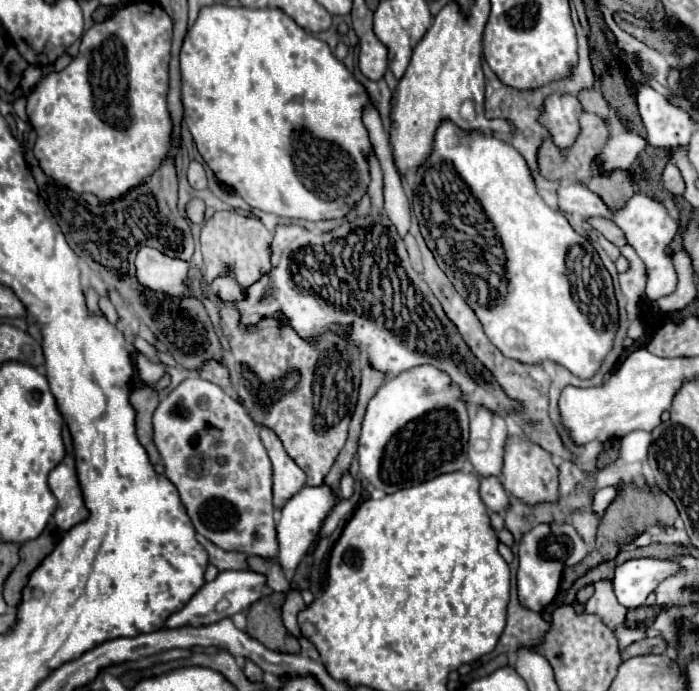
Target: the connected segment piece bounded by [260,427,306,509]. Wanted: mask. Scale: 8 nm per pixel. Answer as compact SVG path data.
M260 427L260 439L262 439L266 453L274 467L274 507L282 509L284 503L288 499L292 499L292 495L296 495L296 491L300 491L300 487L304 487L306 475L288 457L288 453L284 451L284 447L274 431Z

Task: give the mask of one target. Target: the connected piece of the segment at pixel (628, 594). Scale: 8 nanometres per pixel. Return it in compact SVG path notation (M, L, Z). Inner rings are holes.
M632 559L616 567L616 597L628 609L644 605L646 597L670 575L680 571L678 561Z

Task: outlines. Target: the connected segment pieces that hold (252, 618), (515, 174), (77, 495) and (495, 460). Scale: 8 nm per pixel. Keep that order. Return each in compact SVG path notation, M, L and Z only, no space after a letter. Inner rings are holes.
M272 593L254 603L248 613L248 635L258 639L264 647L284 653L300 653L300 643L290 643L290 633L282 623L282 605L286 595Z
M444 121L436 131L432 155L416 173L412 211L440 269L472 307L484 327L484 333L504 357L528 365L552 361L566 367L580 379L592 379L600 371L604 357L612 351L614 331L594 329L588 317L578 309L572 299L566 269L568 249L572 245L586 247L588 239L578 235L562 213L556 213L544 203L544 199L536 193L524 157L512 145L494 135L486 137L476 131L466 133L454 123ZM494 253L502 253L504 257L498 259ZM492 273L498 275L498 291L492 291L492 285L488 285Z
M66 455L52 469L52 473L48 477L48 485L50 485L50 491L54 493L54 497L58 499L58 509L54 513L54 519L62 531L68 531L76 523L82 523L88 519L88 509L82 499L72 455Z
M480 407L470 419L468 459L480 477L500 477L504 465L506 421Z

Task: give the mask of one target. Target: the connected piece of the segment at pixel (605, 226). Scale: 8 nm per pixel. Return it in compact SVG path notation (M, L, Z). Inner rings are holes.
M588 217L586 223L590 223L596 231L600 231L616 247L624 247L628 243L626 237L624 237L624 233L620 231L620 227L616 223L612 223L610 219L606 219L606 217Z

